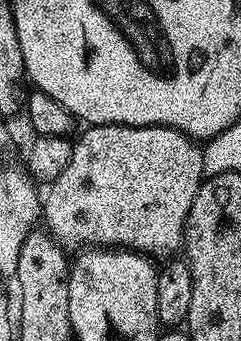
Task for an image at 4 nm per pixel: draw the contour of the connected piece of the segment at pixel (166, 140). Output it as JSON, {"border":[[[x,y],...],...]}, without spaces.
{"border":[[[104,123],[102,125],[91,125],[78,140],[74,140],[69,157],[69,165],[61,169],[61,177],[57,177],[46,188],[41,199],[41,219],[46,230],[64,248],[95,248],[95,249],[130,249],[138,251],[155,261],[166,261],[176,254],[175,250],[183,247],[183,228],[187,225],[189,209],[193,205],[193,197],[197,197],[199,186],[205,178],[203,173],[203,147],[196,140],[190,139],[185,133],[181,133],[172,127],[126,127],[116,123]]]}

